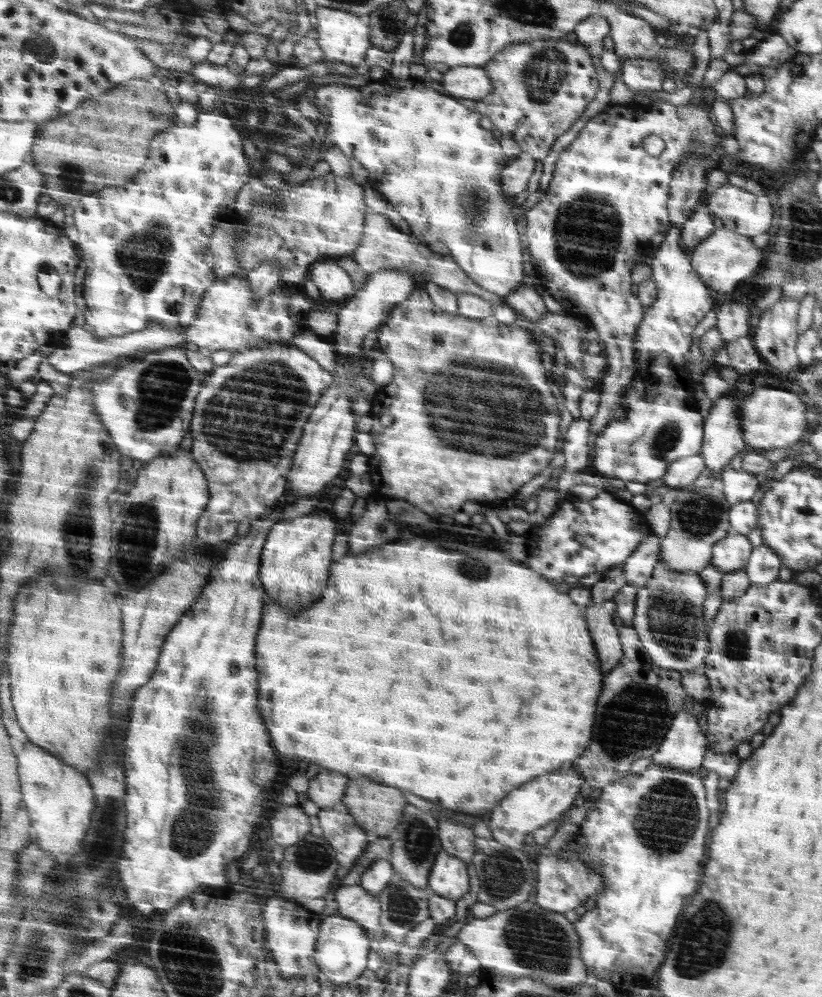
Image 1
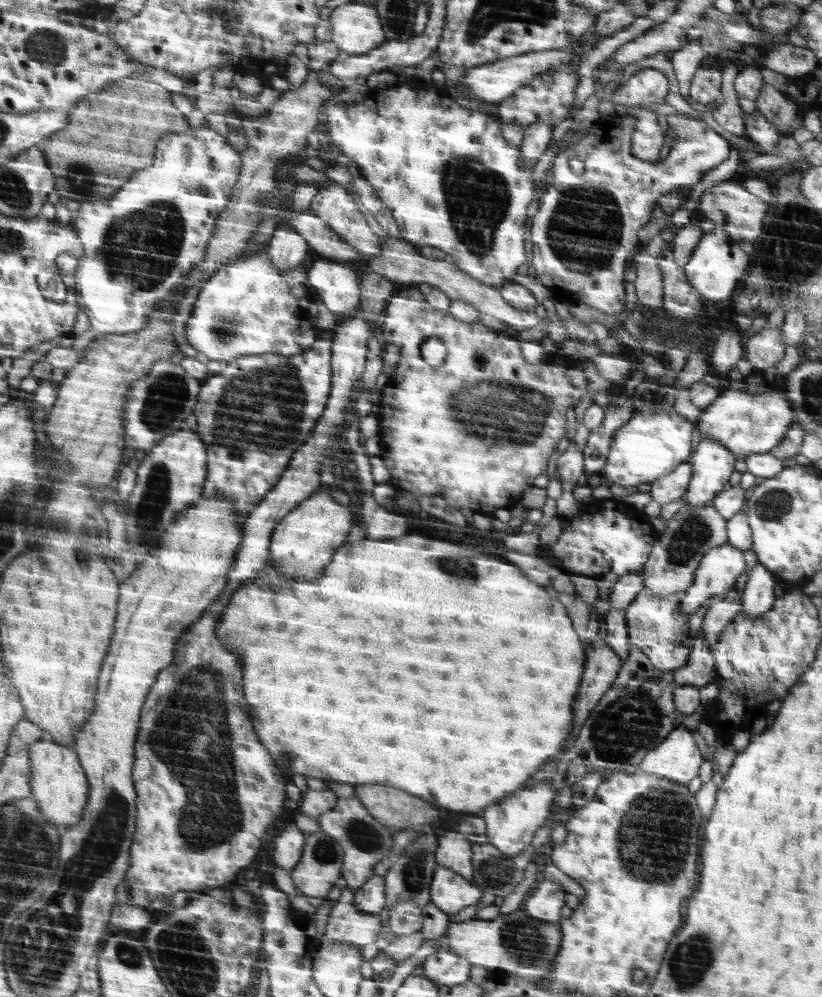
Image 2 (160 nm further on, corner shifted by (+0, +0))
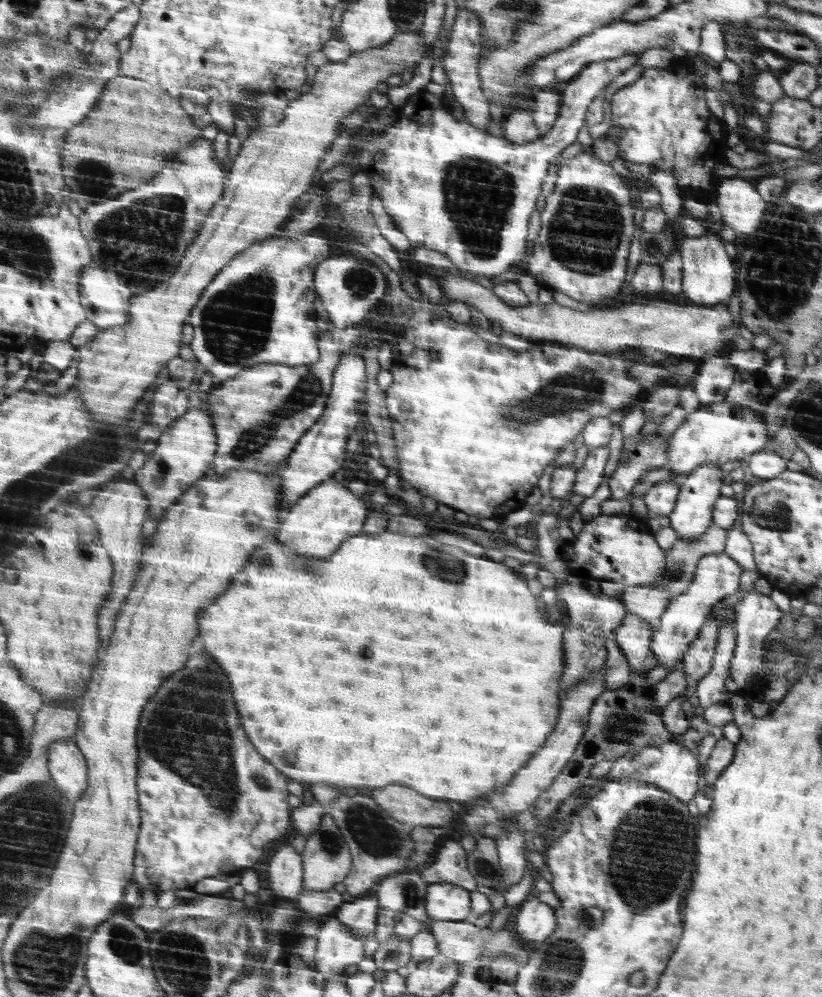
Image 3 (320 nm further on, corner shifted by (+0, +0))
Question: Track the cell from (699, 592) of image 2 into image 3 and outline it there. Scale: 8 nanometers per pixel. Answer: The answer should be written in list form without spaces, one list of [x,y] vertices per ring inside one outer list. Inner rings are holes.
[[[724,551],[706,555],[700,560],[696,576],[689,584],[689,591],[672,600],[660,619],[660,626],[655,630],[650,647],[657,654],[659,666],[669,667],[668,671],[670,668],[675,671],[681,666],[680,661],[683,661],[685,652],[700,635],[714,606],[722,602],[724,597],[739,591],[740,574],[742,574],[741,565]]]

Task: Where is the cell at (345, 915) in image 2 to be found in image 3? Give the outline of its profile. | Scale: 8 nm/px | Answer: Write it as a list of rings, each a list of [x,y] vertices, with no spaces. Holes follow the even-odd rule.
[[[336,916],[320,926],[317,940],[315,962],[318,972],[325,978],[340,976],[343,970],[353,970],[364,957],[365,939],[353,936],[352,928],[342,924]]]

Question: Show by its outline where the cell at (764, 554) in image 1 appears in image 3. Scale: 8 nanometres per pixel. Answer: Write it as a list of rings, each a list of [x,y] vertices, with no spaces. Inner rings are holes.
[[[754,590],[744,594],[742,600],[735,606],[735,610],[737,647],[734,649],[734,656],[730,666],[730,677],[725,680],[725,687],[731,695],[734,693],[742,694],[742,692],[746,692],[749,683],[754,682],[753,678],[758,675],[760,665],[762,665],[764,640],[770,634],[774,633],[774,628],[780,623],[783,614],[770,596],[764,596]]]

